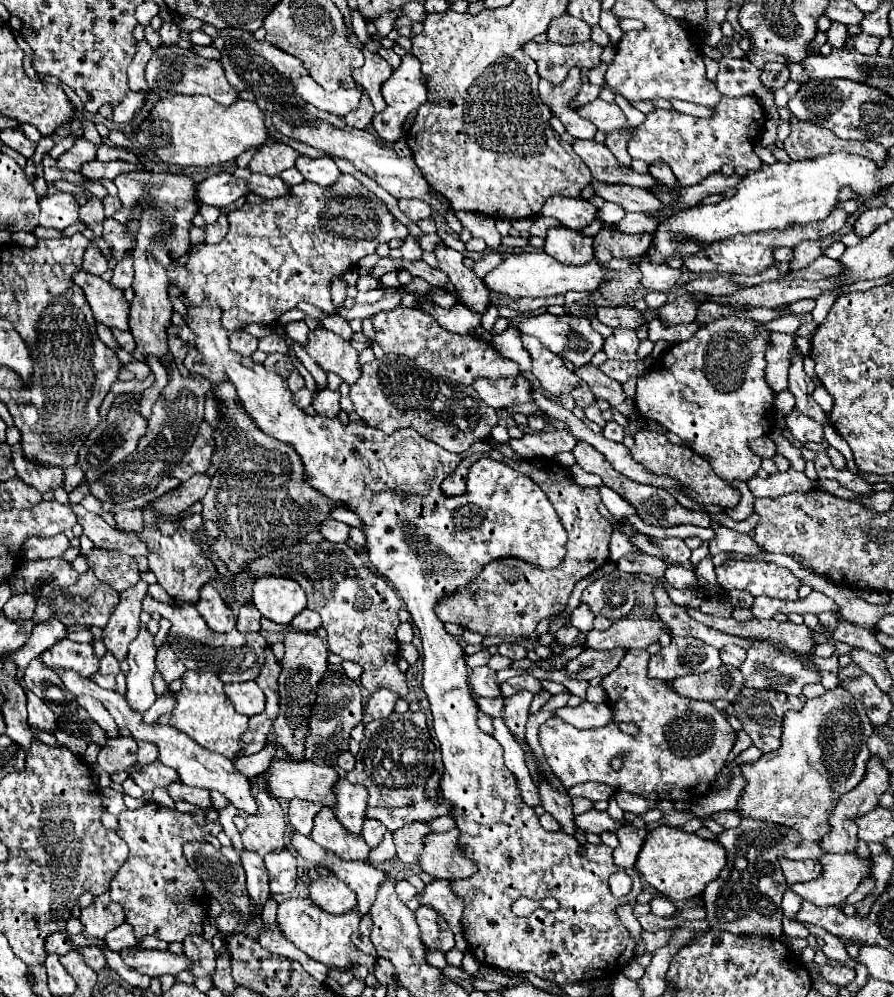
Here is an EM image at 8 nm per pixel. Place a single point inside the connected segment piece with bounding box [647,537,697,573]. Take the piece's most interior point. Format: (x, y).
(675, 552)

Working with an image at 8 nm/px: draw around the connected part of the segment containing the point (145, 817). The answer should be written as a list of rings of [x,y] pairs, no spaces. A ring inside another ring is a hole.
[[[145,803],[141,809],[125,811],[119,817],[117,835],[129,845],[129,857],[111,881],[109,895],[125,911],[125,921],[133,925],[141,943],[147,935],[163,941],[183,941],[187,935],[203,937],[203,921],[209,917],[209,899],[197,871],[189,869],[183,857],[183,843],[207,841],[205,835],[223,831],[219,821],[199,825],[193,813],[179,813],[159,803]]]

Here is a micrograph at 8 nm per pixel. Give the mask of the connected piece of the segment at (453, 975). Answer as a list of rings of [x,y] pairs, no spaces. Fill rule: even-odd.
[[[447,965],[447,967],[443,969],[443,975],[448,979],[453,979],[453,981],[473,981],[473,979],[475,979],[475,977],[469,975],[463,967],[455,967],[455,965]]]

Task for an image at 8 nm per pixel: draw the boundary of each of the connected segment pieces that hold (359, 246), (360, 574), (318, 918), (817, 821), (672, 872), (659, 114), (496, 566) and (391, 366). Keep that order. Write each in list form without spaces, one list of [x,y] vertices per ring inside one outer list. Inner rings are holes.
[[[341,175],[337,183],[329,187],[319,187],[309,181],[291,187],[291,195],[265,201],[261,205],[245,203],[227,215],[229,233],[217,245],[195,245],[191,247],[191,257],[187,269],[207,275],[205,295],[219,303],[223,309],[223,327],[237,329],[249,323],[273,325],[285,311],[295,309],[301,301],[323,309],[327,315],[335,313],[335,305],[329,295],[329,283],[335,275],[343,275],[361,257],[373,253],[381,243],[389,243],[399,237],[409,235],[407,227],[401,225],[387,209],[387,205],[367,191],[353,175]]]
[[[329,541],[297,543],[293,547],[279,549],[273,555],[253,561],[245,571],[251,571],[255,577],[265,575],[265,573],[273,573],[273,575],[277,573],[283,577],[297,579],[299,585],[303,587],[303,591],[307,593],[307,607],[317,611],[323,619],[323,627],[327,629],[329,651],[347,661],[359,663],[363,667],[363,675],[361,675],[363,687],[369,689],[371,693],[379,687],[387,687],[387,689],[395,691],[399,697],[407,695],[405,673],[397,667],[399,641],[395,637],[395,629],[399,625],[397,613],[401,609],[401,599],[397,597],[397,591],[383,577],[379,577],[375,571],[369,569],[369,565],[359,557],[359,553],[353,547],[349,547],[347,543],[329,543]]]
[[[287,899],[277,909],[277,925],[279,925],[281,933],[285,933],[285,939],[295,943],[309,957],[313,957],[325,965],[333,965],[333,967],[351,969],[355,965],[365,965],[369,971],[373,971],[377,959],[359,951],[351,941],[351,935],[359,927],[361,917],[363,915],[357,909],[351,909],[349,913],[341,913],[341,915],[327,913],[327,911],[319,909],[311,899]]]
[[[841,683],[835,689],[825,691],[825,695],[809,699],[801,711],[787,711],[783,719],[781,747],[777,751],[761,755],[753,763],[743,765],[747,785],[737,805],[739,813],[749,819],[763,819],[787,825],[795,829],[801,839],[821,841],[825,833],[829,833],[829,817],[841,795],[857,787],[867,773],[867,761],[871,757],[867,739],[873,733],[875,731],[873,725],[869,725],[865,705],[861,705],[861,701],[857,701]]]
[[[659,825],[649,831],[635,867],[659,893],[671,901],[683,901],[701,895],[705,885],[721,875],[721,869],[725,867],[725,849],[721,849],[721,843],[717,841],[697,837],[695,833],[677,827]]]
[[[753,95],[721,99],[717,107],[713,107],[711,117],[693,117],[679,111],[657,109],[647,113],[645,121],[633,129],[627,149],[633,159],[641,159],[647,165],[657,161],[667,163],[681,187],[697,185],[711,173],[717,173],[723,165],[745,167],[747,171],[761,169],[763,161],[755,155],[755,139],[759,137],[765,119],[767,113]]]
[[[501,453],[499,459],[531,477],[545,491],[569,535],[567,555],[557,569],[549,571],[537,569],[537,565],[529,565],[529,561],[517,561],[517,557],[497,559],[493,565],[487,565],[485,571],[481,571],[465,589],[451,593],[451,597],[441,597],[441,601],[437,601],[437,617],[443,623],[455,623],[481,635],[525,637],[529,641],[537,641],[537,623],[549,615],[557,615],[565,607],[575,583],[609,561],[609,539],[613,527],[599,513],[599,489],[577,485],[569,469],[555,459],[509,459]],[[473,595],[477,601],[471,601]]]
[[[385,355],[383,359],[363,365],[361,377],[351,387],[349,397],[355,405],[355,413],[367,425],[387,435],[411,427],[451,453],[463,453],[475,441],[489,439],[491,429],[497,425],[495,409],[485,405],[473,387],[445,381],[445,377],[433,377],[401,355]]]

